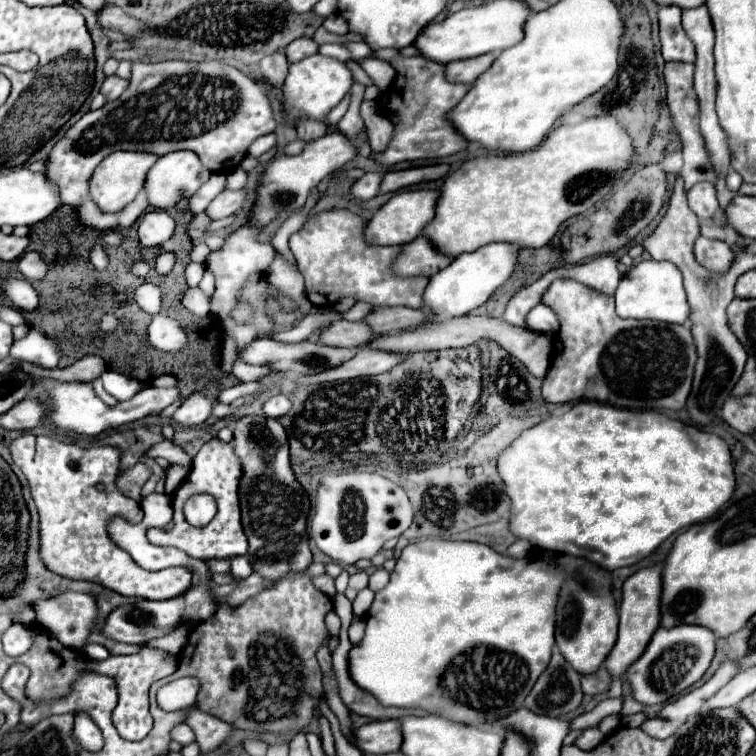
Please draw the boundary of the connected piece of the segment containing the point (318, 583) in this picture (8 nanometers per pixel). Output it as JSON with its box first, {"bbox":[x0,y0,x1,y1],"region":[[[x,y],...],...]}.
{"bbox":[312,574,336,598],"region":[[[328,574],[312,578],[312,584],[314,584],[314,586],[316,586],[316,588],[318,588],[320,592],[328,594],[330,598],[334,598],[334,596],[336,596],[336,588],[334,588],[334,578],[330,578]]]}

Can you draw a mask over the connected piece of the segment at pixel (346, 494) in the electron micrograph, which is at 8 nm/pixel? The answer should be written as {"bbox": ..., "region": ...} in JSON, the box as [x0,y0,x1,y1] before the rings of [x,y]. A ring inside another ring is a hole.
{"bbox":[308,472,414,564],"region":[[[350,472],[350,474],[326,474],[318,488],[318,502],[308,518],[310,540],[340,564],[356,564],[358,560],[370,560],[382,550],[382,544],[400,536],[412,524],[414,510],[406,492],[380,474]]]}

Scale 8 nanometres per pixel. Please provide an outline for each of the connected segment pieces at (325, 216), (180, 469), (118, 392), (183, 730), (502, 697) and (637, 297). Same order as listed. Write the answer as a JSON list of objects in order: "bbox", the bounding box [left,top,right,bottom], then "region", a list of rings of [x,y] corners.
[{"bbox":[290,210,428,308],"region":[[[322,210],[304,226],[304,230],[298,230],[290,236],[290,250],[292,256],[298,260],[298,270],[302,272],[306,280],[306,296],[314,306],[326,308],[336,304],[344,296],[352,296],[362,302],[370,302],[376,306],[408,306],[408,308],[424,308],[422,294],[424,286],[428,284],[428,276],[412,276],[412,278],[398,278],[392,272],[392,264],[398,258],[402,246],[374,246],[364,240],[366,220],[358,214],[352,214],[348,210]]]},{"bbox":[166,466,188,496],"region":[[[170,466],[166,472],[166,494],[172,496],[176,492],[176,488],[184,482],[184,478],[188,476],[188,468],[184,466]]]},{"bbox":[102,370,142,402],"region":[[[106,370],[102,374],[102,382],[104,382],[104,390],[110,396],[114,396],[118,402],[132,398],[142,388],[142,384],[136,378],[130,378],[130,376],[126,376],[122,372],[114,372],[114,370]]]},{"bbox":[172,724,196,746],"region":[[[188,724],[176,726],[176,728],[172,730],[172,738],[174,738],[176,742],[180,742],[182,746],[188,746],[188,744],[196,742],[196,736],[194,736],[194,732],[192,732],[192,728],[190,728]]]},{"bbox":[350,538,568,726],"region":[[[428,538],[414,544],[408,544],[390,576],[390,582],[386,588],[376,592],[374,604],[368,610],[366,616],[366,634],[364,640],[350,650],[350,676],[352,680],[364,688],[366,692],[374,694],[382,706],[398,706],[398,708],[424,708],[432,710],[438,716],[450,718],[454,722],[466,722],[484,726],[484,722],[504,718],[512,714],[514,710],[524,706],[526,696],[530,694],[536,678],[546,670],[552,646],[554,646],[554,622],[556,622],[556,598],[560,594],[560,586],[568,574],[564,570],[548,566],[544,562],[532,562],[532,560],[518,560],[510,556],[502,556],[494,552],[490,546],[480,542],[454,542],[454,540],[440,540],[440,538]]]},{"bbox":[616,260,690,324],"region":[[[642,260],[620,282],[616,290],[616,314],[620,318],[648,318],[658,322],[684,324],[690,316],[690,306],[682,286],[682,274],[672,262]]]}]

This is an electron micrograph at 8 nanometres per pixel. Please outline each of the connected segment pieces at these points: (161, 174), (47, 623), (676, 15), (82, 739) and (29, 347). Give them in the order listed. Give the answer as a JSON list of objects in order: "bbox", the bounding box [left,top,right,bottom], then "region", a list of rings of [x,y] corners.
[{"bbox":[146,152,210,208],"region":[[[168,152],[148,172],[146,192],[150,206],[172,208],[182,196],[192,196],[208,178],[210,172],[202,166],[196,152]]]},{"bbox":[34,592,98,649],"region":[[[64,592],[50,600],[34,604],[36,622],[50,630],[62,644],[72,649],[83,648],[98,618],[94,596],[82,592]]]},{"bbox":[658,6,694,62],"region":[[[662,6],[658,10],[662,58],[676,62],[694,62],[694,44],[680,24],[680,14],[682,12],[678,10],[678,6]]]},{"bbox":[74,714,104,752],"region":[[[78,714],[74,722],[74,738],[82,750],[98,752],[104,748],[104,738],[100,728],[90,720],[88,714]]]},{"bbox":[10,330,62,368],"region":[[[30,330],[30,334],[22,340],[16,340],[12,344],[10,356],[18,362],[28,360],[34,364],[40,364],[44,368],[56,368],[59,362],[59,355],[62,355],[57,344],[40,330]]]}]

